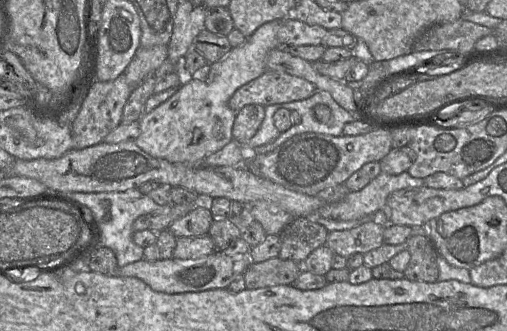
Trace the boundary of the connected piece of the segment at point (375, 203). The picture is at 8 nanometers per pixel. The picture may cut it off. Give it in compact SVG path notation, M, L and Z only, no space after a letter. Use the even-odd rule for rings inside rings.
M408 171L398 175L381 172L361 190L349 192L342 200L325 204L314 213L339 221L362 219L381 211L391 193L405 188L421 187L424 182L425 178L414 178Z

